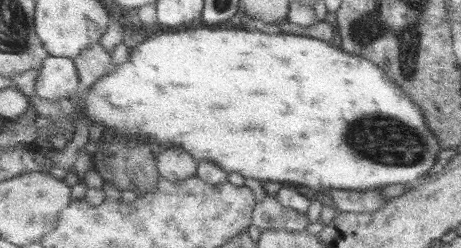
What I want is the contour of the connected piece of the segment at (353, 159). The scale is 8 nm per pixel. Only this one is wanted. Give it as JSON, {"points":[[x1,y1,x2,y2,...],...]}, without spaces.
{"points":[[192,29,192,33,162,33,158,37,149,37,142,44,138,45,135,49,131,51,131,57,127,63,116,66,108,75,105,75,96,85,89,90,84,90,81,97,81,107,88,116,90,116,90,121,92,122,102,122,105,128,114,130,118,132,118,135,123,137,141,137,145,141,155,141,156,144,159,144,160,147,183,147,187,149,199,162,206,159,222,165,223,168,232,173,240,173,245,178,253,177,262,181,275,181,281,183,293,183,304,185,310,187,310,189,316,190,319,194,324,190,328,189,348,189,348,190,379,190,384,188,387,185,394,185,394,183,409,183,412,187,419,184,433,171,438,170,438,155,443,150,441,146,441,140,438,139,438,136,432,128,430,128,430,123,426,120,425,108,420,107,412,97,406,93,406,90,396,81,389,77,389,74,385,72,385,69,382,69,382,66,378,66,378,63,370,60,369,58,363,57,358,54,350,54,349,51,342,49,342,47,334,47,332,41,320,41,320,39,315,39,312,35,292,35,292,33,272,33,272,29,265,32,262,30,247,30,244,29]]}

